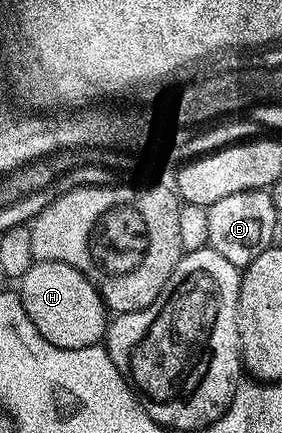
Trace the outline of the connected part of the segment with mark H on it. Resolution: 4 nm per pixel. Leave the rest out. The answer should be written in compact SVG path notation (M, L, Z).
M33 261L32 267L18 279L18 286L26 316L30 316L34 328L38 328L50 344L63 350L86 348L97 345L105 337L109 311L96 283L78 272L78 268L70 268L70 264L61 262Z

